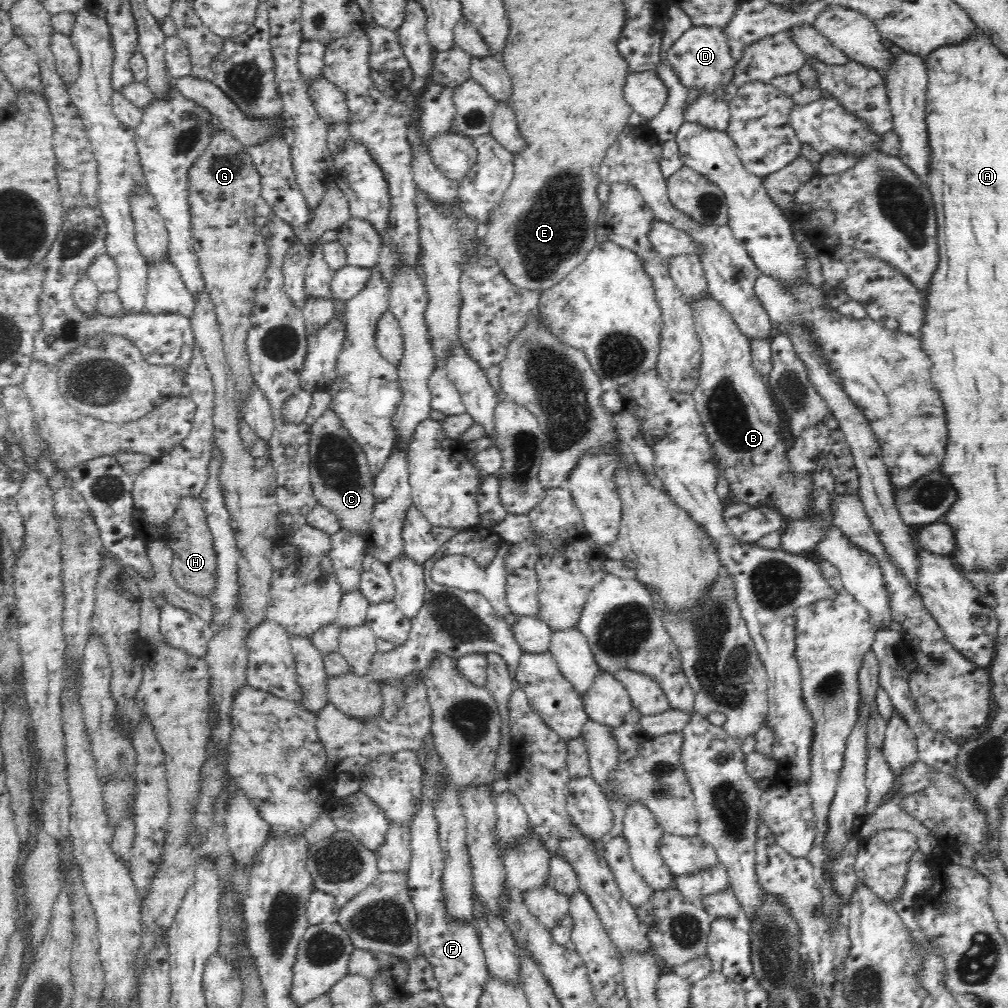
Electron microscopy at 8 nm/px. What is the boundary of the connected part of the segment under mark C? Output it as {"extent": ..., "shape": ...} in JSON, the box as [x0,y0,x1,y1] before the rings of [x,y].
{"extent":[309,406,375,536],"shape":[[[331,406],[311,425],[310,436],[309,469],[313,493],[318,504],[325,506],[338,517],[342,529],[363,536],[369,527],[375,503],[375,479],[371,475],[364,449],[350,437],[348,429],[344,428],[340,417]]]}

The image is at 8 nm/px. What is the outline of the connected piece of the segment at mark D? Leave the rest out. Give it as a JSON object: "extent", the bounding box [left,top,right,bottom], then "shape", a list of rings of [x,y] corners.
{"extent":[666,25,737,94],"shape":[[[692,25],[674,41],[666,52],[666,58],[680,82],[686,88],[699,88],[701,94],[713,94],[720,86],[732,82],[737,65],[730,52],[725,29],[715,26]]]}

